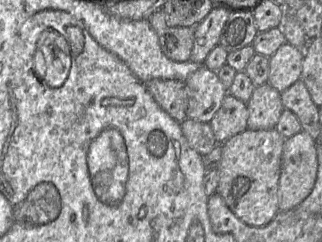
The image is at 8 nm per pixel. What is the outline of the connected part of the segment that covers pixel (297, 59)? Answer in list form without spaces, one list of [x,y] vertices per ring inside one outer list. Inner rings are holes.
[[[289,43],[282,44],[269,58],[268,83],[282,93],[301,78],[303,49]]]

